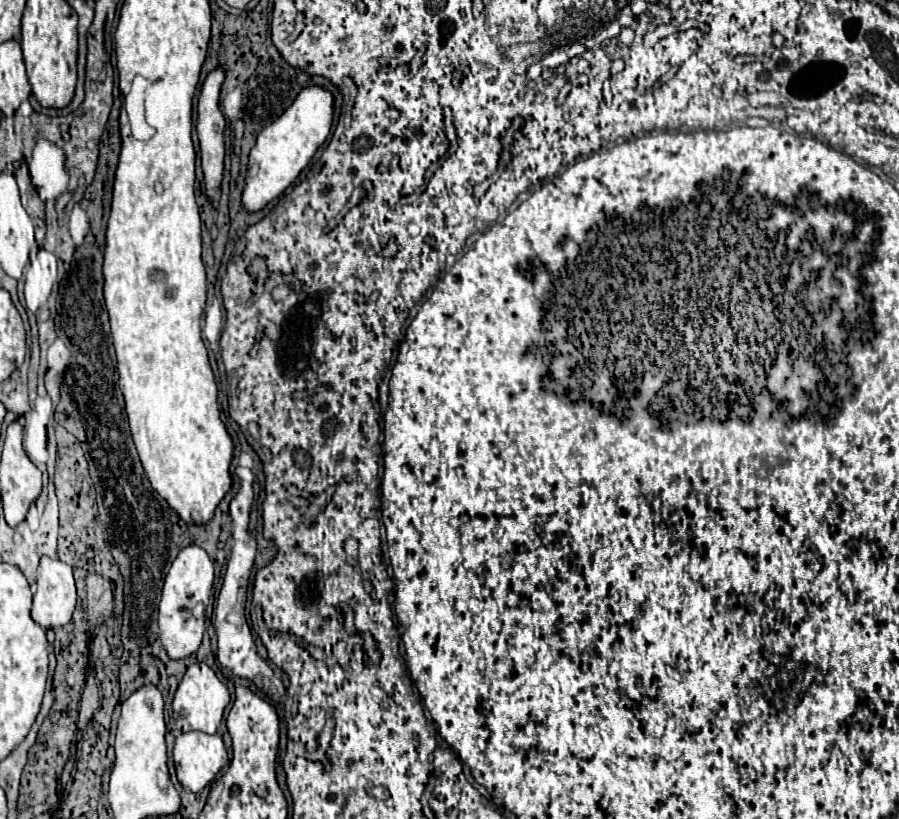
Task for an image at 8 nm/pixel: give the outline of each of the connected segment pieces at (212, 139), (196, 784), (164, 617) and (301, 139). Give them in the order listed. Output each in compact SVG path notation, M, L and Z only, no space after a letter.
M216 67L206 75L206 81L202 83L202 93L198 99L198 125L196 133L200 139L200 157L202 157L202 169L204 169L204 181L206 181L206 195L214 199L218 185L222 181L222 171L224 171L224 129L226 129L226 119L218 107L220 101L220 87L224 83L224 69Z
M188 731L176 737L172 759L182 787L198 793L228 763L228 753L220 735Z
M198 545L184 547L174 559L164 579L162 597L158 605L160 639L166 653L172 659L184 659L200 647L204 635L204 619L206 619L204 613L206 613L206 603L210 601L212 583L214 583L214 565L206 555L206 551Z
M306 87L272 125L260 131L248 157L248 171L242 189L244 211L262 211L272 199L280 197L296 181L318 147L326 141L332 127L332 109L334 99L324 87Z

